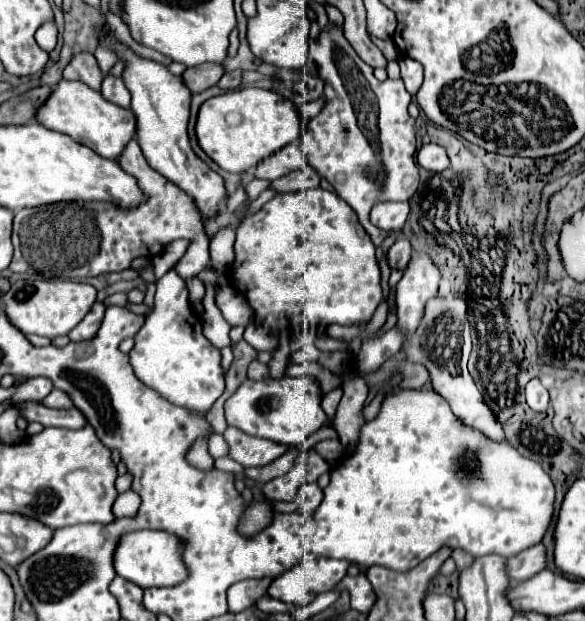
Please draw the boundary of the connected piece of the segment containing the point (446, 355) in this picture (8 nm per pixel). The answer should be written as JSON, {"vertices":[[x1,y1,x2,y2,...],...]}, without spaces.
{"vertices":[[430,299,424,313,424,323,420,323,418,331,412,335,412,339,406,343,408,359,418,361,428,367,430,379,434,383,434,391,440,393,454,415,468,427,478,429,482,435,496,443,504,443,506,435,502,425,498,423,496,415,490,411,490,407,484,403,482,393,478,391,474,379,470,377,466,363,472,349,470,341,470,319,468,319,468,305,464,299]]}

